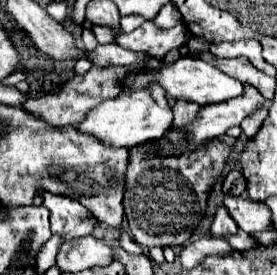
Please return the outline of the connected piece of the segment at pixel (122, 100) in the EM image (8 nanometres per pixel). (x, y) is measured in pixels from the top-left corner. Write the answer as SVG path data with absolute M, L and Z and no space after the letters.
M135 92L131 96L119 94L113 100L103 100L99 106L91 108L85 118L77 124L77 130L97 138L99 142L107 144L109 148L131 148L139 142L161 138L171 128L171 110L163 110L151 98L151 92Z

